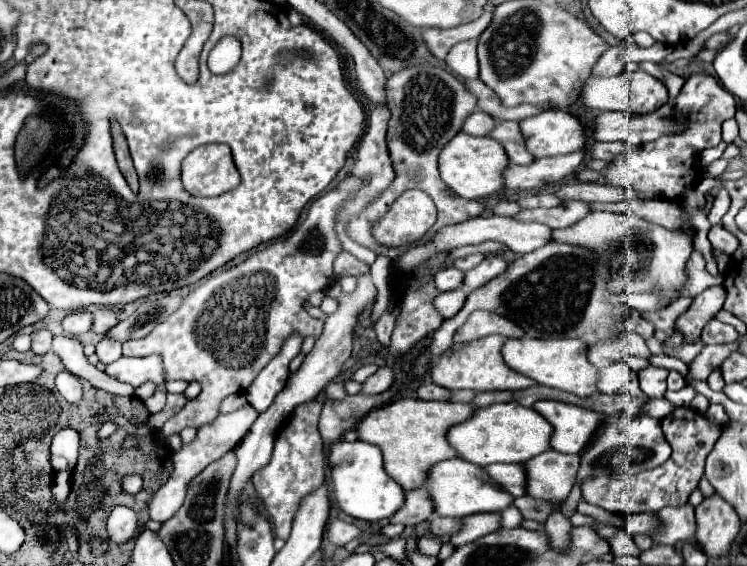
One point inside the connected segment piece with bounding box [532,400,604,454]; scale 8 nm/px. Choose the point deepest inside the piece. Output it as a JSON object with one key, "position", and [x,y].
{"position":[573,426]}

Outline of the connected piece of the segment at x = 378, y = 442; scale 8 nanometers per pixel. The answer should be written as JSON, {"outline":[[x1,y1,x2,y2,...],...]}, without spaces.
{"outline":[[400,398,386,406,370,410,362,422,358,422,358,440,378,446,384,454,384,470,404,490,412,490,424,484,430,466,446,458,454,458,456,452,446,442,446,430,464,422,474,412,472,404,460,402,426,402,420,398]]}

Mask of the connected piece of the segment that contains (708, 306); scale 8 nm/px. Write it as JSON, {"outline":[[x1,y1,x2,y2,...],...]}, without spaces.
{"outline":[[722,285,707,288,693,299,690,308,682,316,678,316,678,320,674,322,674,330,682,330,682,334,690,338,690,344,700,340,704,324,722,309,725,299,726,291]]}

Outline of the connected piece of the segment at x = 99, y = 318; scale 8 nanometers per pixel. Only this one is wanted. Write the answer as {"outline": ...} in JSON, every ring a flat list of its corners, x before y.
{"outline":[[100,308,94,312,94,332,96,334,106,334,114,324,118,324,116,314,110,308]]}

